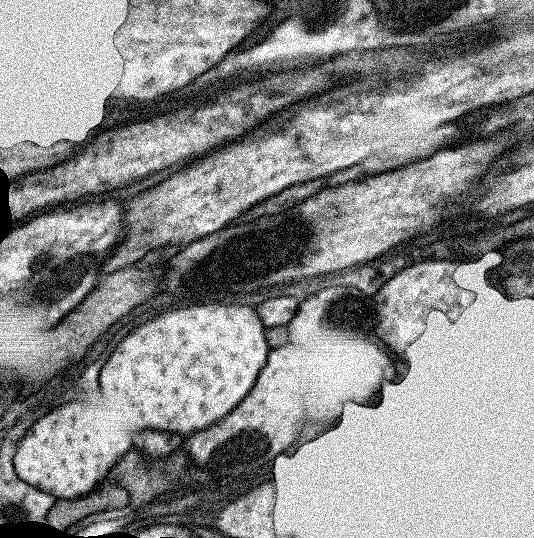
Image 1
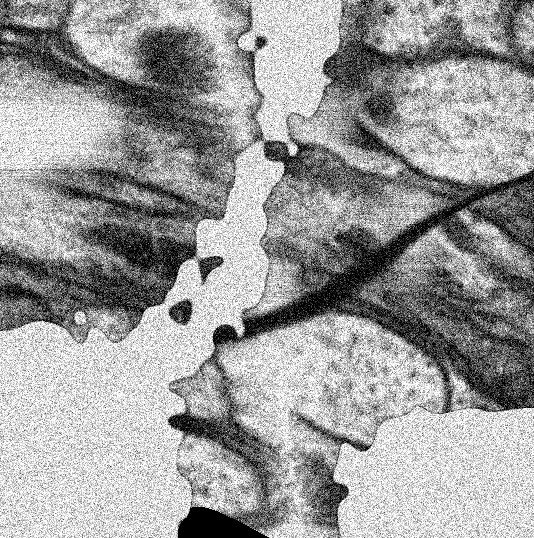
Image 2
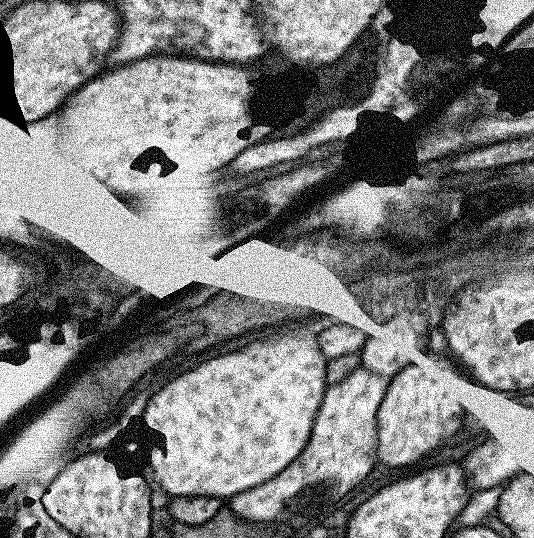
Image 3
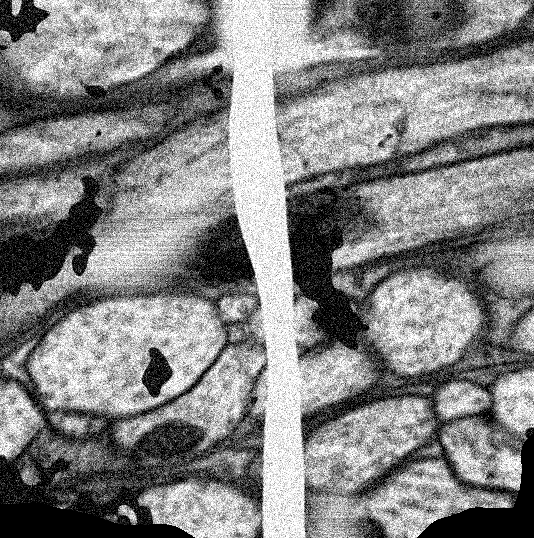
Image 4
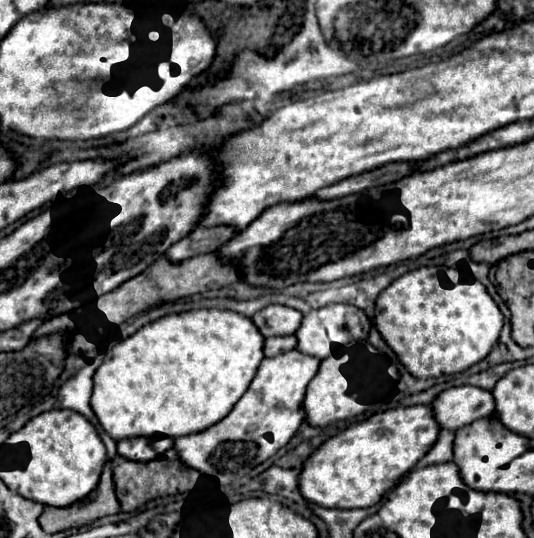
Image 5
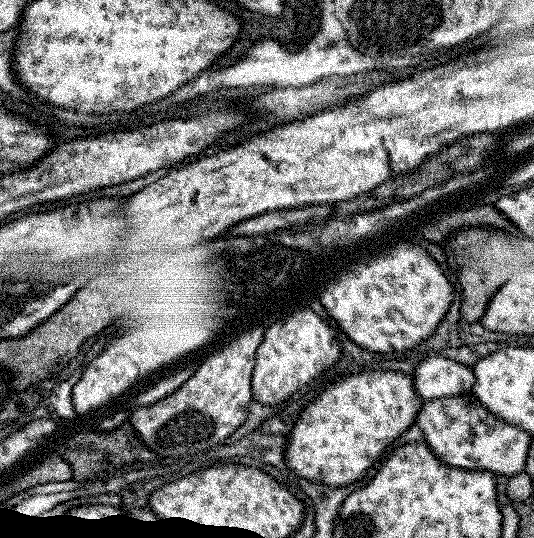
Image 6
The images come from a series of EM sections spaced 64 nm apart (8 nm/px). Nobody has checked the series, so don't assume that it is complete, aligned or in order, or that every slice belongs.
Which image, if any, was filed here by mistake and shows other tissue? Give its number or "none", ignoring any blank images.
none

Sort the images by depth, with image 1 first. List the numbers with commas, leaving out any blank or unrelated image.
1, 6, 4, 5, 2, 3

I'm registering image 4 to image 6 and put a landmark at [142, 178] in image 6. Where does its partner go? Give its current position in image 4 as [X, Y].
[110, 158]

